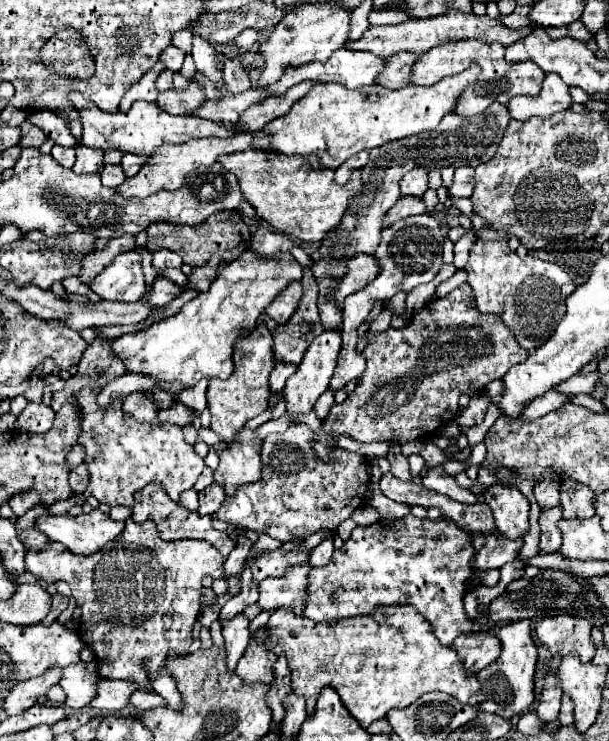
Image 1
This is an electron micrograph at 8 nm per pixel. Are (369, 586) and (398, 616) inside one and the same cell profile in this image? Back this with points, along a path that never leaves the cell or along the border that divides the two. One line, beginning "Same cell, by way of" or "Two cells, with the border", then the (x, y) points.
Two cells, with the border (346, 619), (373, 615), (373, 612), (376, 612), (380, 607), (409, 605), (418, 611), (421, 618), (430, 623), (434, 634)

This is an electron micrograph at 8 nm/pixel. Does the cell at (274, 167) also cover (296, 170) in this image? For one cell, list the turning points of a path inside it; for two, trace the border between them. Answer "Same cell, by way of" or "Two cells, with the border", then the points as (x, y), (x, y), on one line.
Same cell, by way of (285, 167)

